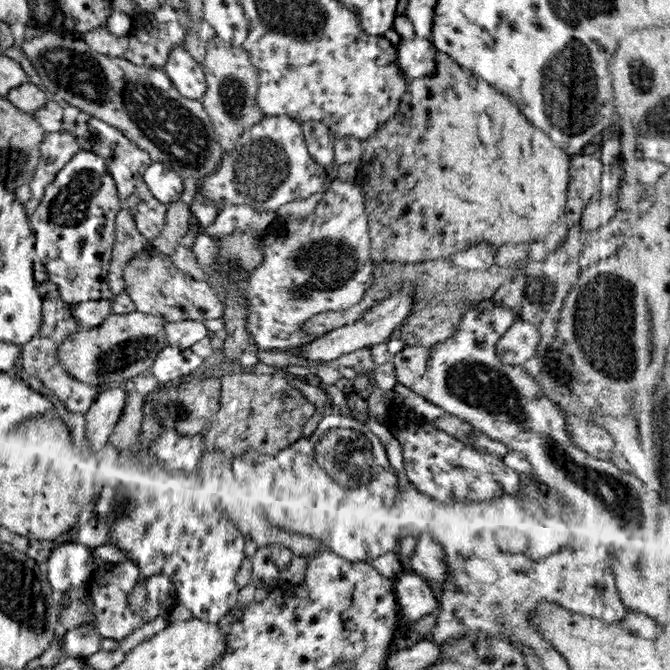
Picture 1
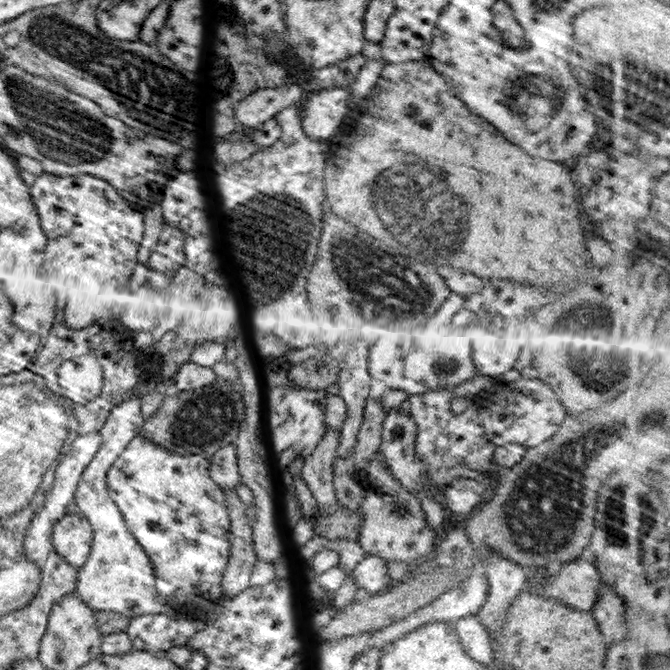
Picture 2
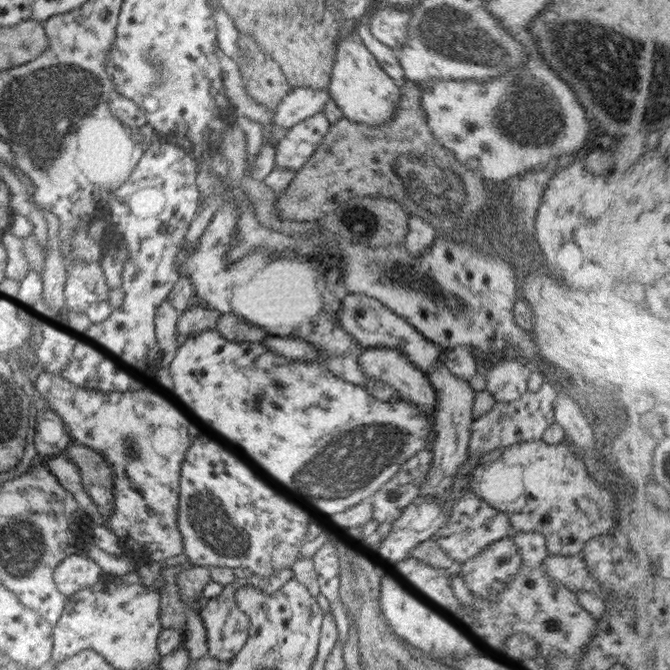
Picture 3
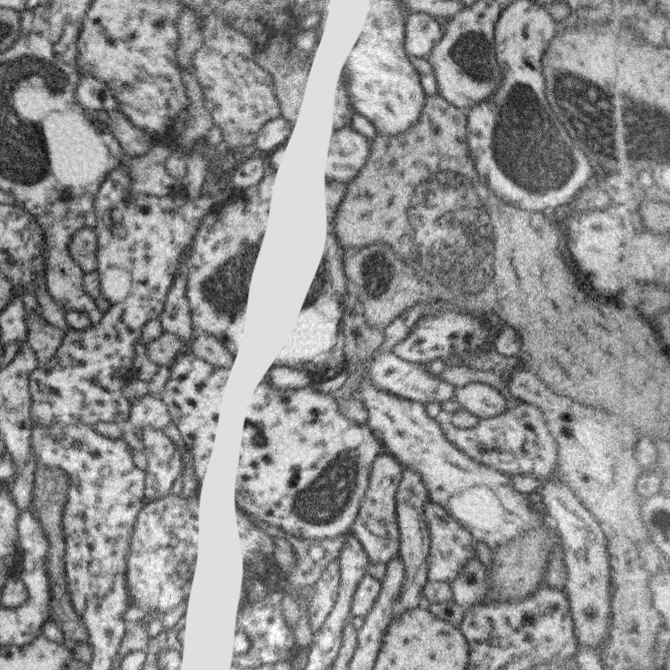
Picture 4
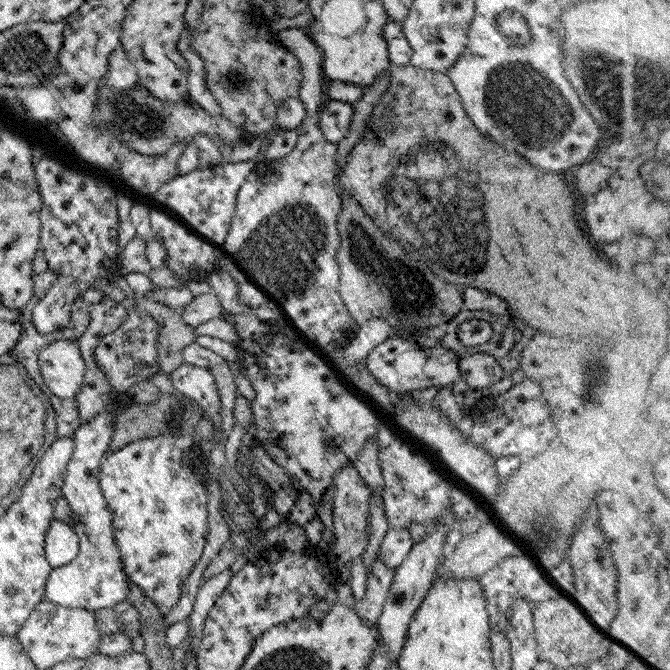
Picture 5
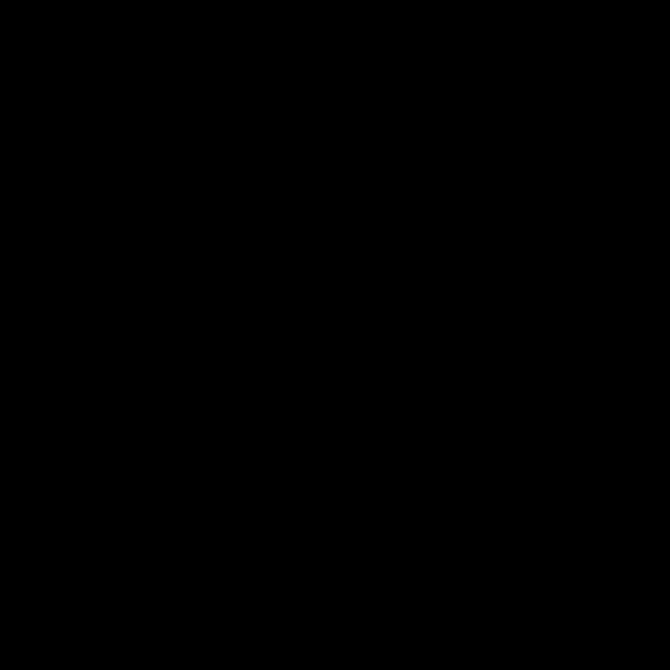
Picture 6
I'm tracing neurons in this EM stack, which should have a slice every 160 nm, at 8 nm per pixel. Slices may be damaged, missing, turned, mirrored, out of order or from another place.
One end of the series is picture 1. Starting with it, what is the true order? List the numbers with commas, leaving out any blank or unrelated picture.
1, 2, 5, 4, 3

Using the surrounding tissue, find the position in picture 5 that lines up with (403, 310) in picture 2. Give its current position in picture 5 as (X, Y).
(423, 320)

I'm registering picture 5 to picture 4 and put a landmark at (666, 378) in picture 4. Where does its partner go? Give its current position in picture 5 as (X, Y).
(668, 336)

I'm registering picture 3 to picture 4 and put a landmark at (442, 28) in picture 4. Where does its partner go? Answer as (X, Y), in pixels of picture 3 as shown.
(399, 5)

